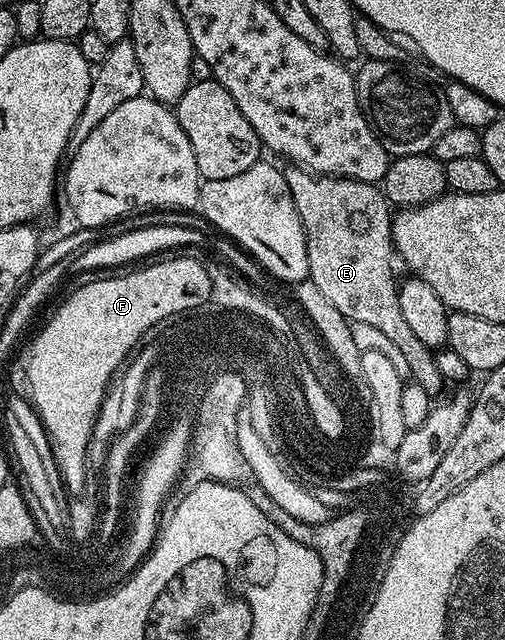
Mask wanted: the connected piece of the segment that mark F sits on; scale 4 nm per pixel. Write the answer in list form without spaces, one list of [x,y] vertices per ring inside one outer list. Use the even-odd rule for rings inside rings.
[[[163,258],[166,258],[163,262],[151,261],[131,269],[128,276],[81,283],[79,290],[72,291],[63,300],[62,307],[47,320],[46,327],[35,336],[34,343],[30,346],[30,359],[24,365],[24,382],[37,413],[37,420],[46,430],[48,454],[57,477],[60,482],[62,477],[62,482],[66,485],[66,494],[78,493],[78,486],[84,485],[88,480],[88,472],[82,466],[82,454],[86,454],[86,434],[90,434],[90,418],[94,418],[99,399],[110,389],[114,362],[126,354],[126,346],[130,346],[130,342],[141,343],[148,330],[158,321],[195,310],[209,300],[212,282],[206,282],[206,274],[202,274],[203,263],[198,258]]]

